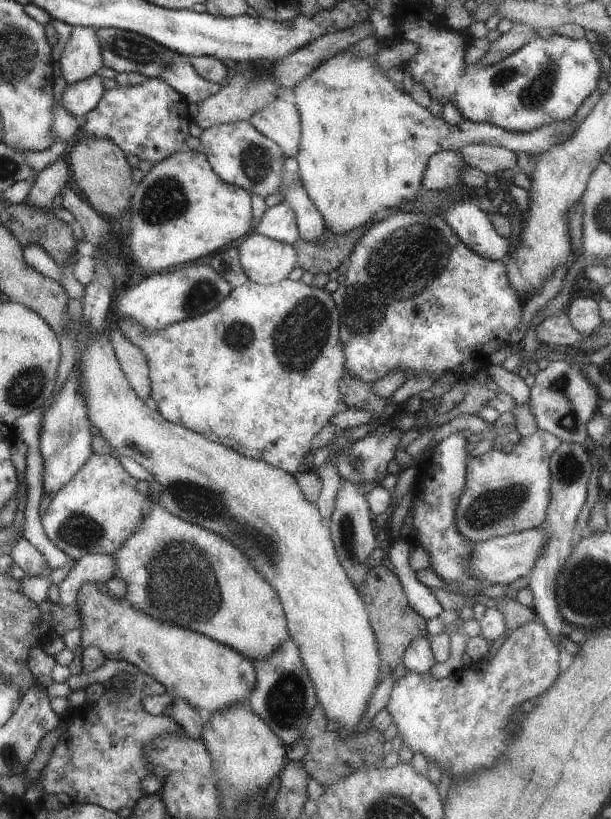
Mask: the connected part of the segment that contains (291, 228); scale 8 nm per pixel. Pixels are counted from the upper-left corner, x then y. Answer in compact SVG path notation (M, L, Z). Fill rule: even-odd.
M279 200L269 202L265 212L257 219L253 232L289 245L299 237L293 210L289 204Z

